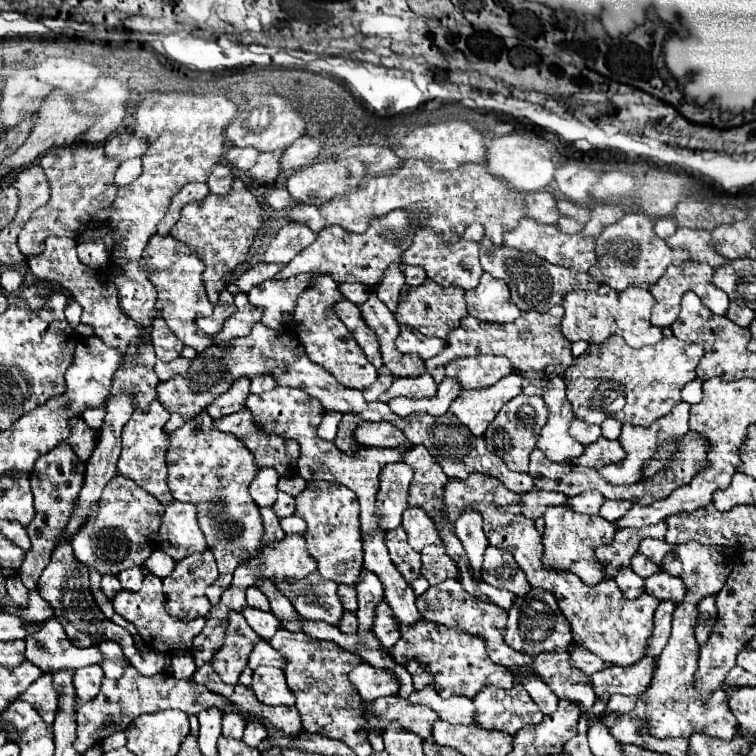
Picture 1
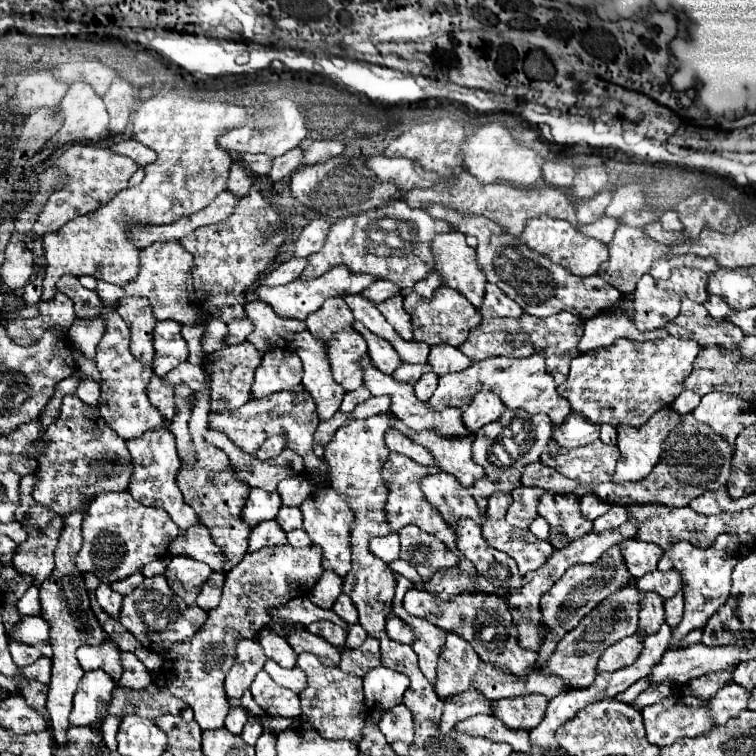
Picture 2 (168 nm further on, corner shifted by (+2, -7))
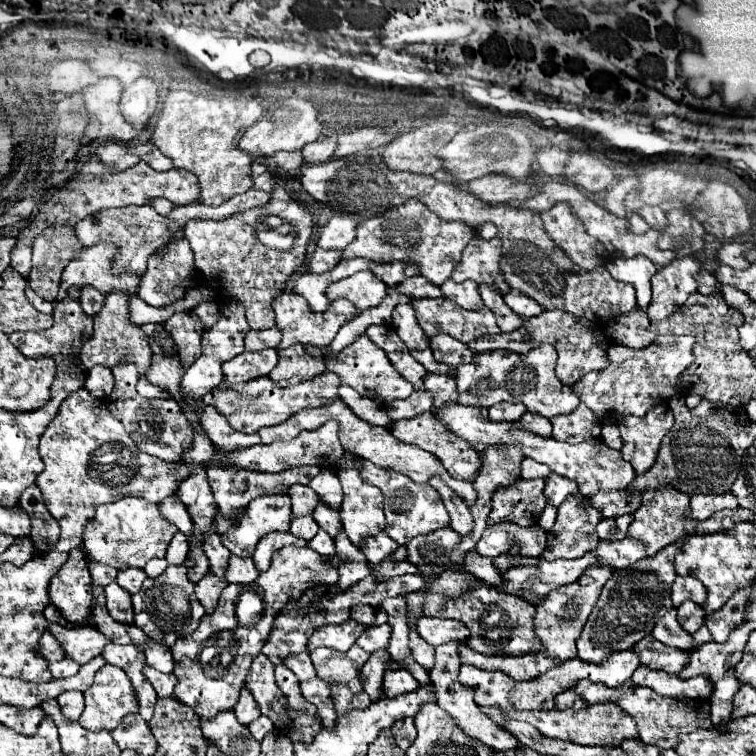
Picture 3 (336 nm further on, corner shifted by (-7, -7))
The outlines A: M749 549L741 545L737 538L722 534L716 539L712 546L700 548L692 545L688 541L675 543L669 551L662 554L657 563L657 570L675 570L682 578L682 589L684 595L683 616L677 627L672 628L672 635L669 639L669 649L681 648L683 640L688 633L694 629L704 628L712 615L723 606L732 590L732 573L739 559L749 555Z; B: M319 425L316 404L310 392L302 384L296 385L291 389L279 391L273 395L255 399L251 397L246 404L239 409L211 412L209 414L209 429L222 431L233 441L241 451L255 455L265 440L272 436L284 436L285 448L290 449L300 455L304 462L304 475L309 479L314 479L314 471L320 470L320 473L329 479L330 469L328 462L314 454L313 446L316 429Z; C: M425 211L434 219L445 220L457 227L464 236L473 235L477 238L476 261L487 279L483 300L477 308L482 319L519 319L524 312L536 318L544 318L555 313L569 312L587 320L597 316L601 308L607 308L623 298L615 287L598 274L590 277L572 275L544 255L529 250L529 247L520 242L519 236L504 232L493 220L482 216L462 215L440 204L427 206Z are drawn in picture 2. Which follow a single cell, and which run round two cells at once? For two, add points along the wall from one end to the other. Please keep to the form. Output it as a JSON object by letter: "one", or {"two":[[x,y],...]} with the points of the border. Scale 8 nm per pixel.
{"A":"one","B":"one","C":{"two":[[487,282],[495,284],[525,311]]}}

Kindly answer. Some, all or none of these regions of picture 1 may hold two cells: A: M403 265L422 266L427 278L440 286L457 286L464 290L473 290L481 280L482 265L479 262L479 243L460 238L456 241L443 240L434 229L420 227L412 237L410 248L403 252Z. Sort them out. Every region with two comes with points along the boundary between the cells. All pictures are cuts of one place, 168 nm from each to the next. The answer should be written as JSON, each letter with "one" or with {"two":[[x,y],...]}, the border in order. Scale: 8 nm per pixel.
{"A":"one"}

